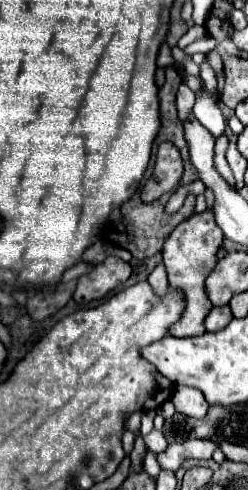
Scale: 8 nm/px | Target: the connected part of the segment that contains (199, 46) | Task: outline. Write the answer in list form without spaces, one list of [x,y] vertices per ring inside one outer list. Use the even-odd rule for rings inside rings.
[[[200,38],[200,40],[196,40],[196,42],[192,42],[192,44],[188,44],[186,48],[184,48],[184,54],[188,54],[188,56],[192,56],[194,52],[204,52],[204,54],[208,54],[210,50],[214,50],[216,48],[216,40],[214,38]]]

